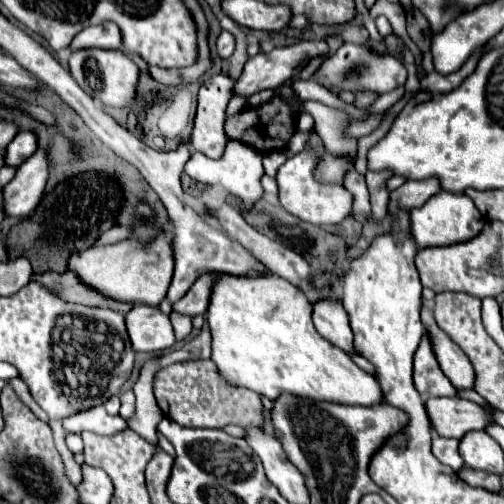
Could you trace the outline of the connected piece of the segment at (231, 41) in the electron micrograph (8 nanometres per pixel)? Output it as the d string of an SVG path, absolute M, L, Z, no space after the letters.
M222 32L220 38L218 38L218 54L220 54L222 58L228 58L228 56L232 56L234 48L236 48L236 38L234 38L234 34Z

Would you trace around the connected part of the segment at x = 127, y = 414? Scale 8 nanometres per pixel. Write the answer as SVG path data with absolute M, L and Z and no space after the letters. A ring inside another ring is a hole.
M124 392L124 394L120 394L120 400L122 400L120 416L122 416L124 420L134 418L134 414L136 414L136 406L134 406L134 392Z

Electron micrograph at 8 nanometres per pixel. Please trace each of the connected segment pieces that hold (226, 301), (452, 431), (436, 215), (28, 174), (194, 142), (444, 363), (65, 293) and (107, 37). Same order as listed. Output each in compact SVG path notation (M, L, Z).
M208 272L214 276L214 286L210 292L210 304L208 304L208 326L212 332L212 360L216 362L220 374L236 386L246 386L250 390L254 390L260 396L268 396L270 400L278 398L280 392L290 392L294 396L304 396L304 398L314 398L314 400L326 400L326 402L338 402L338 404L362 404L362 406L372 406L372 404L382 404L382 390L376 382L376 378L368 372L364 372L362 368L358 368L340 348L332 346L332 342L328 342L326 338L320 338L320 334L316 334L316 328L312 324L312 304L308 302L308 298L304 298L302 290L296 290L296 286L292 286L290 282L284 282L284 278L274 276L274 278L242 278L242 276L230 276L224 272Z
M428 398L426 412L432 428L442 438L462 438L470 430L484 430L492 422L490 414L478 404L462 398Z
M438 192L420 208L410 210L410 234L416 240L418 248L426 246L450 246L458 242L466 242L480 234L484 226L484 216L476 210L476 204L466 194L448 194Z
M44 152L32 154L22 166L16 168L16 176L2 188L4 218L24 218L40 202L42 190L48 178L48 160Z
M218 74L206 80L200 88L198 114L190 146L208 158L220 158L228 144L228 136L224 134L224 110L232 98L232 86L234 80Z
M422 306L422 324L430 336L442 372L456 388L472 388L474 370L468 356L460 350L460 346L456 346L456 342L448 340L448 334L444 334L440 326L436 326L436 320L432 318L432 310L428 306Z
M48 272L48 274L32 274L34 282L44 284L52 294L58 294L58 298L64 298L64 302L72 304L84 304L84 306L100 306L100 308L112 308L118 312L128 312L132 304L122 304L122 302L112 302L110 298L104 298L102 294L90 290L84 286L72 272Z
M104 22L78 32L70 44L70 50L86 50L86 48L102 48L102 50L122 48L118 26L114 22Z

